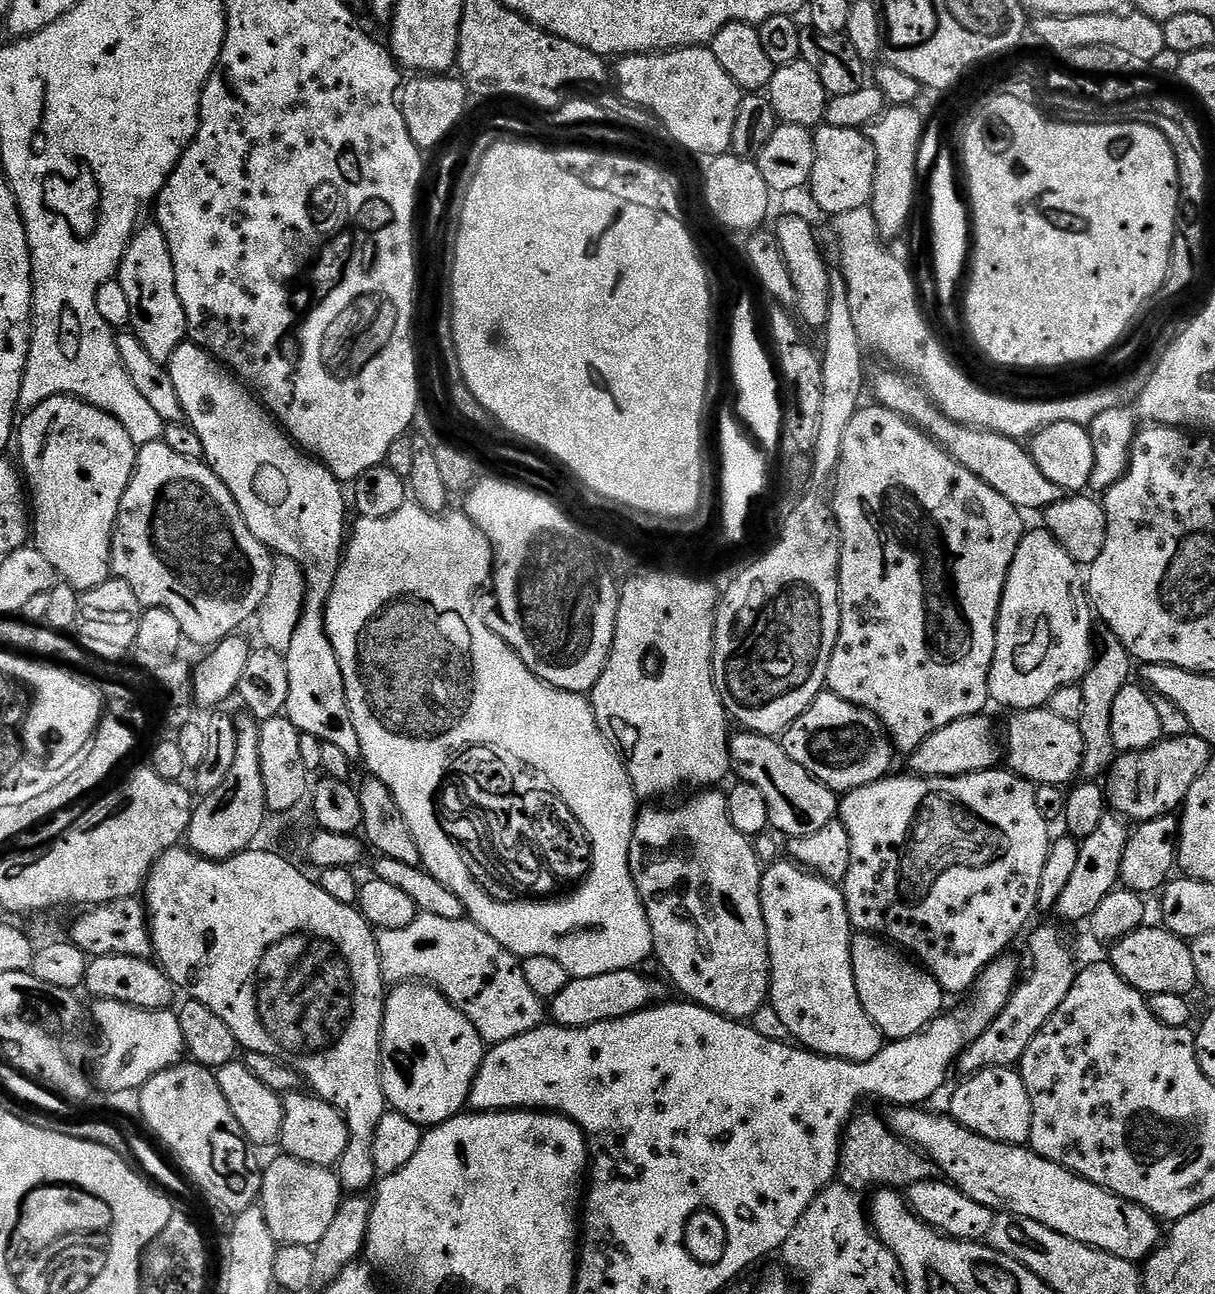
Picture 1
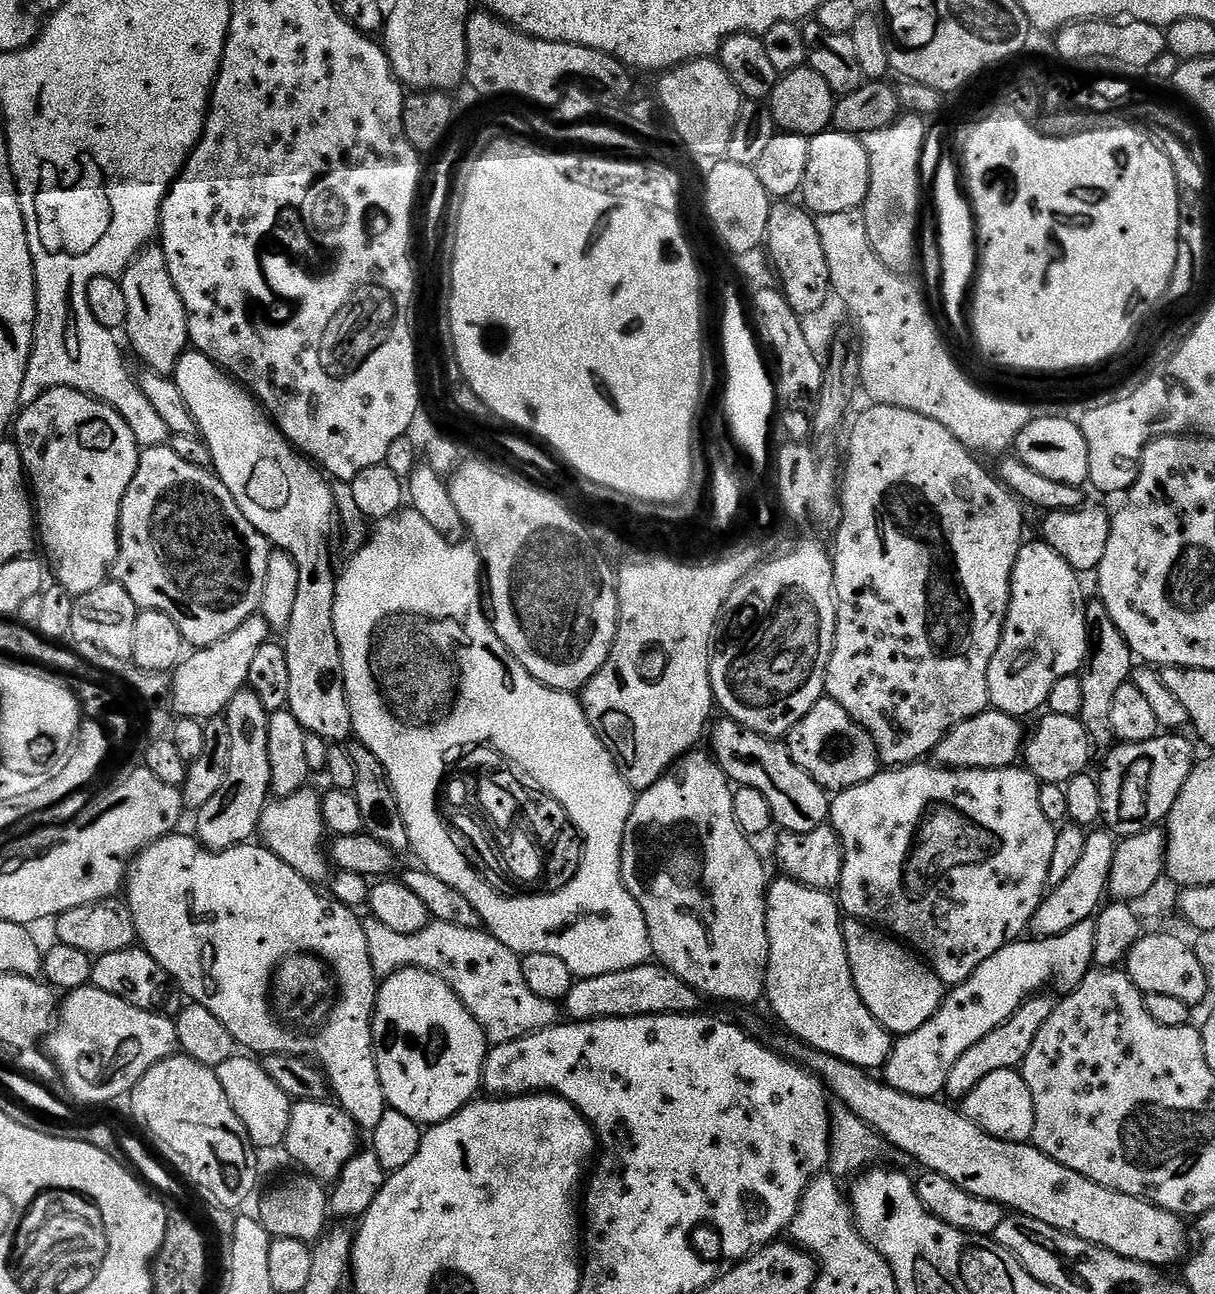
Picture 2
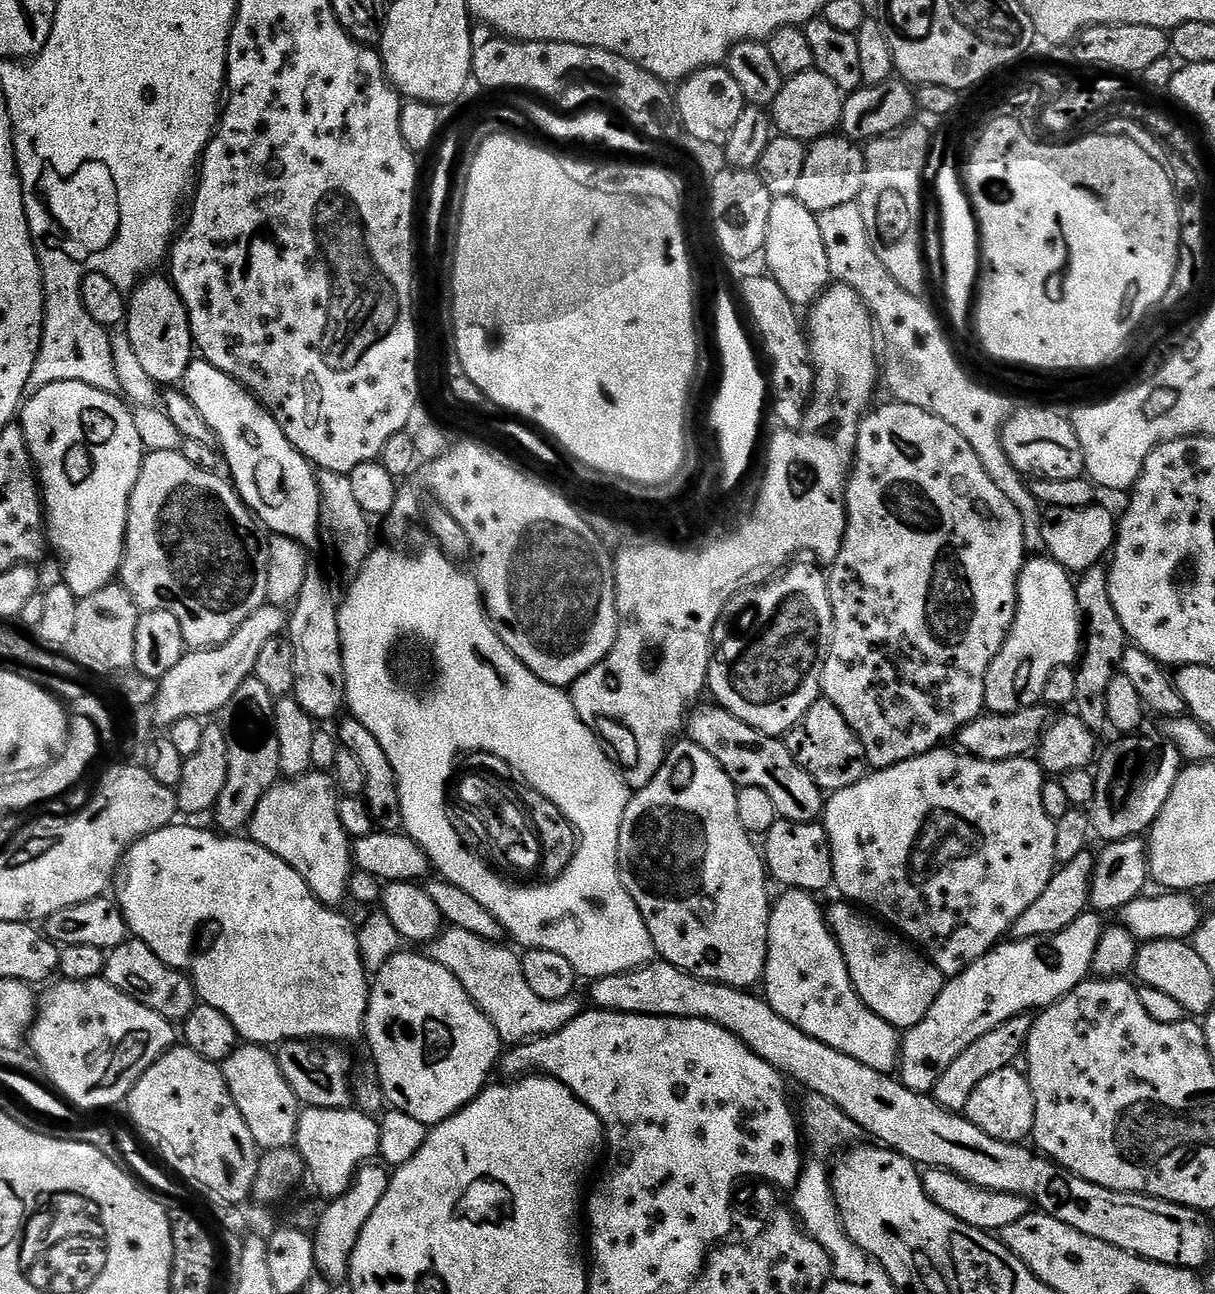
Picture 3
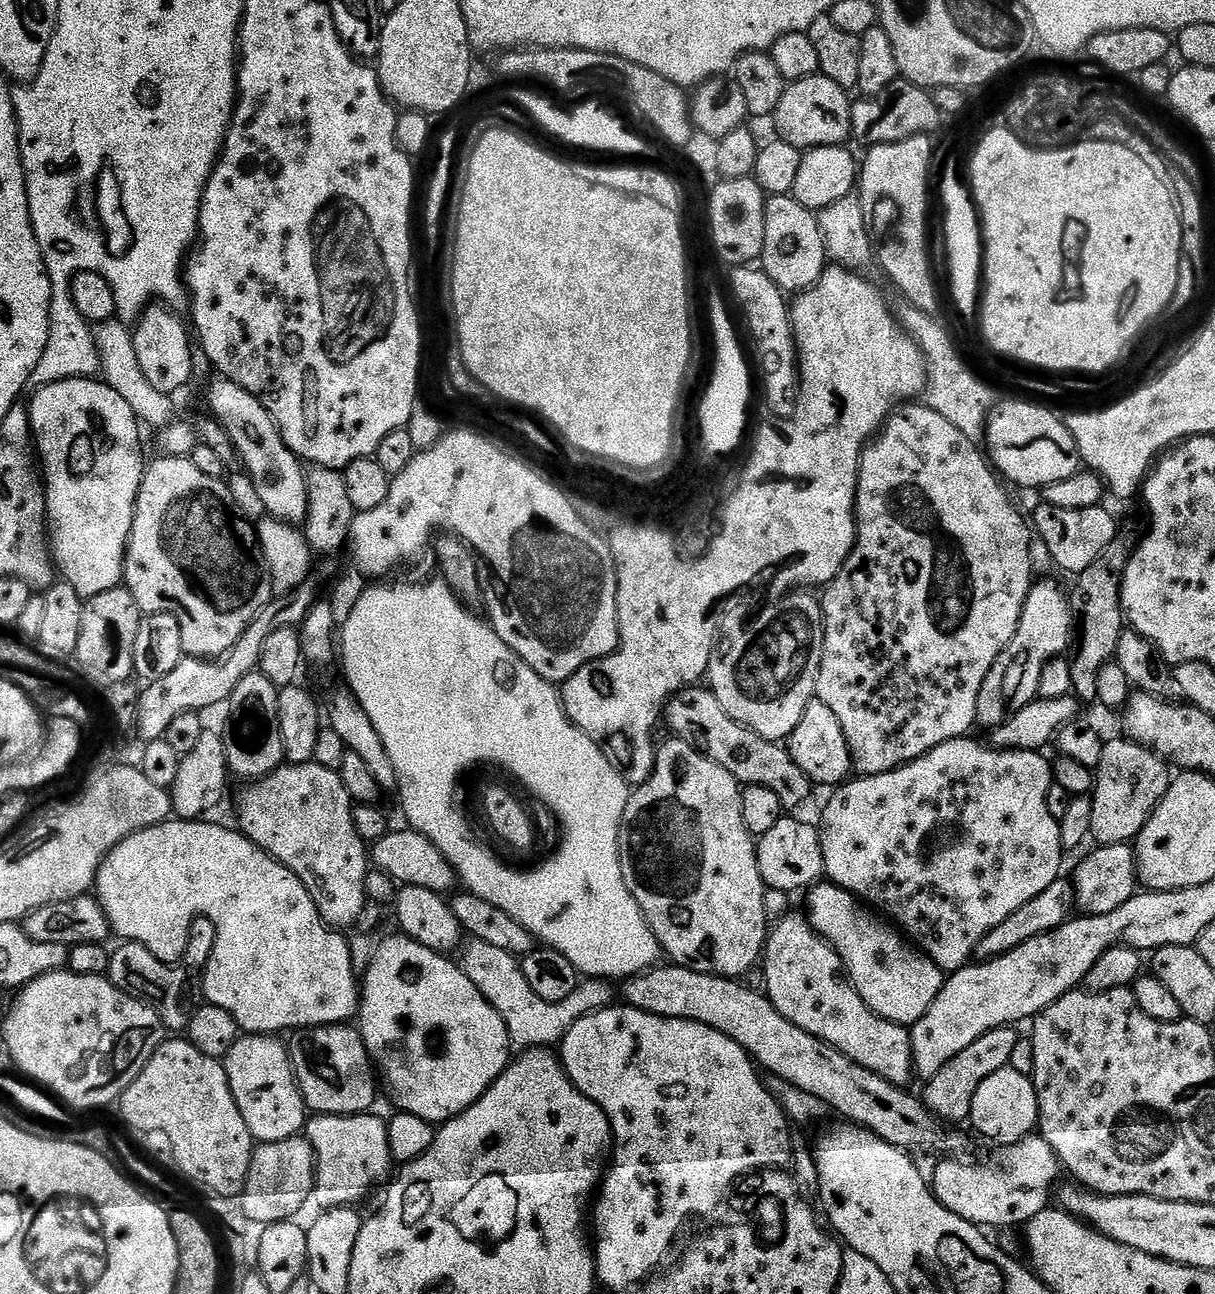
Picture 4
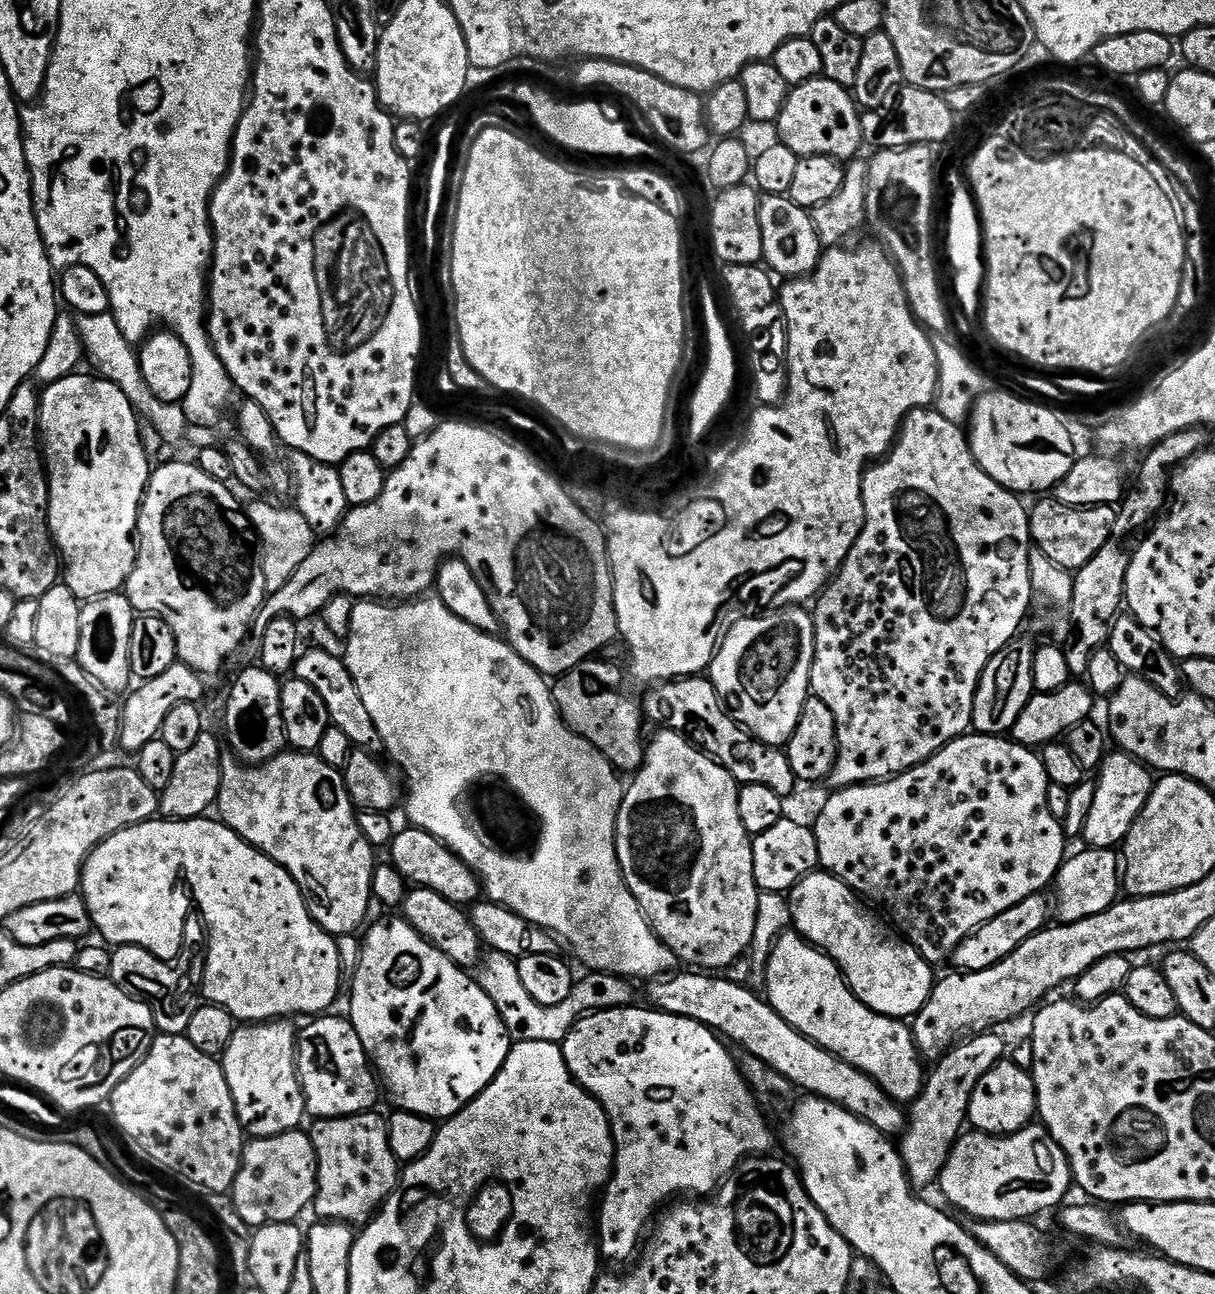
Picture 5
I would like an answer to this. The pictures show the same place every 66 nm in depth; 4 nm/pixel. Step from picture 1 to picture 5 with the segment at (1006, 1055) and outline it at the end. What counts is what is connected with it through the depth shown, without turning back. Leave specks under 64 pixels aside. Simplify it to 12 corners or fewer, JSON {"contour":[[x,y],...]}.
{"contour":[[989,1030],[935,1061],[899,1141],[913,1189],[937,1183],[974,1086],[1005,1059]]}

